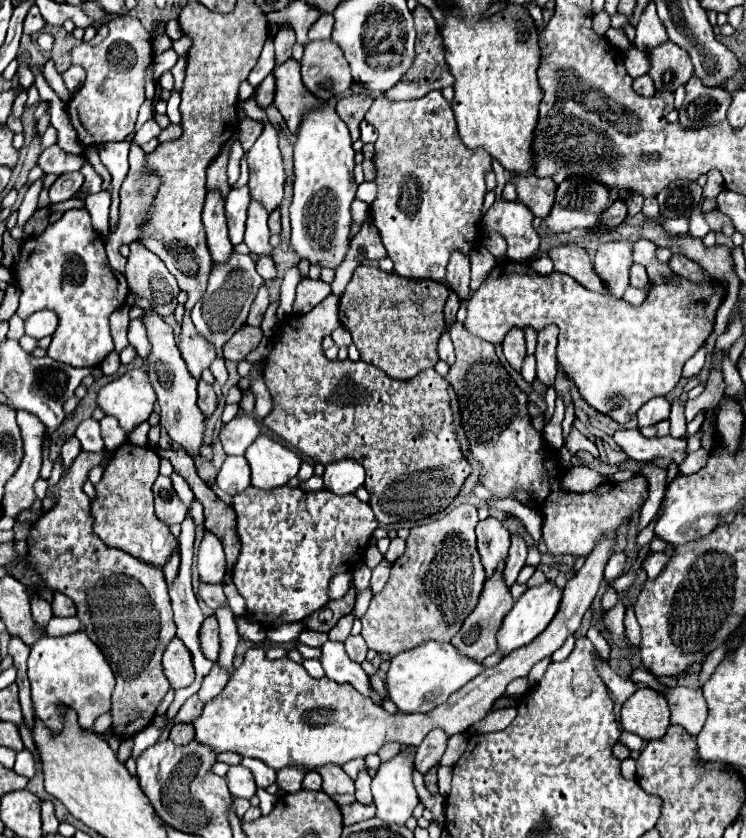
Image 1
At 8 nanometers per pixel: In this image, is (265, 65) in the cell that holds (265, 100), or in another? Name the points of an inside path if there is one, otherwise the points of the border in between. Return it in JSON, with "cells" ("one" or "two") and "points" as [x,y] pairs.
{"cells":"two","points":[[257,89],[257,87],[264,81],[264,78],[273,73]]}

